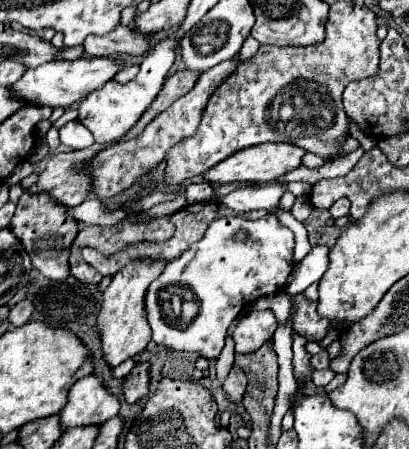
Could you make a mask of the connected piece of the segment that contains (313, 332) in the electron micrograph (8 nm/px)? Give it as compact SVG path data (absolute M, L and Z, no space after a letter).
M304 294L296 298L296 314L294 314L294 332L306 336L308 340L322 340L326 328L330 326L326 318L320 318L316 312L316 302L308 302Z

